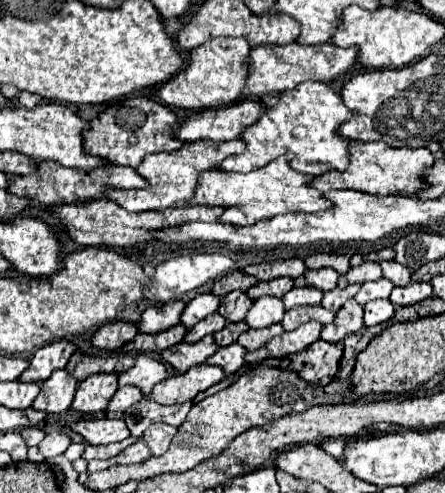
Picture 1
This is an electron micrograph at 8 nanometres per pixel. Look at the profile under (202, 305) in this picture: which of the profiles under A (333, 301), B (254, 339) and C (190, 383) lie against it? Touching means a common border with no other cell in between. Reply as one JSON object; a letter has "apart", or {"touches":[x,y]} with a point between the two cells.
{"A":"apart","B":"apart","C":"apart"}

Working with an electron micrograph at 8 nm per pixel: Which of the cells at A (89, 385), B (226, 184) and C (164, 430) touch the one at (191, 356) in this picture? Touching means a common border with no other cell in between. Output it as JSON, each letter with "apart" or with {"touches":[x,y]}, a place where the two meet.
{"A":"apart","B":"apart","C":"apart"}

